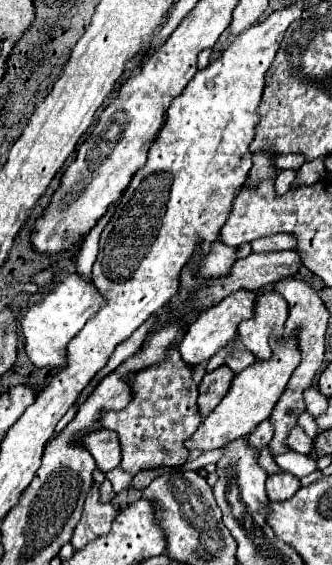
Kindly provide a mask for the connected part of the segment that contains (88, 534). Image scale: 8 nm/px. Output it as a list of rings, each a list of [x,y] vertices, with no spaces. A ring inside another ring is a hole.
[[[93,487],[85,499],[83,515],[81,515],[79,525],[73,531],[71,545],[75,549],[83,549],[89,541],[97,539],[99,535],[109,533],[115,517],[117,517],[117,511],[115,511],[113,503],[111,501],[103,503],[99,497],[99,487]]]

